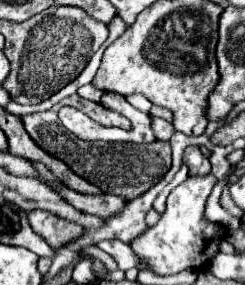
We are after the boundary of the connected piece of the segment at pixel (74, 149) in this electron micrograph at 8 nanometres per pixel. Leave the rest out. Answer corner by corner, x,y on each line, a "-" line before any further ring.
70,98
62,100
60,104
52,106
46,112
22,116
22,122
24,122
24,128
30,134
30,138
42,150
46,150
50,156
58,156
58,160
68,164
68,168
74,174
86,178
92,184
98,184
98,188
102,188
102,192
106,192
106,194
116,194
124,200
132,200
132,198
142,196
142,192
146,192
150,186
154,186
158,180
162,180
162,176
168,172
168,168
170,168
170,144
168,142
160,142
160,140
156,140
152,144
82,142
72,132
66,132
66,128
62,128
62,124
60,124
58,108
64,104
70,104

